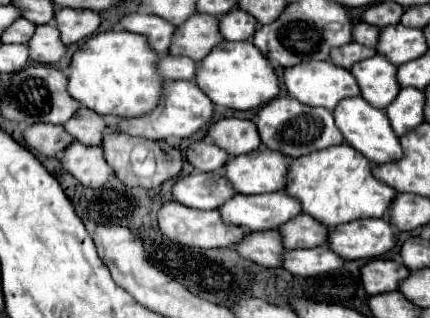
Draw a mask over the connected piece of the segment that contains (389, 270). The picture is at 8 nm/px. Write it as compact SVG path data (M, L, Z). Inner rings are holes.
M372 259L362 267L360 273L366 293L380 295L396 291L400 283L410 275L410 269L390 259Z

